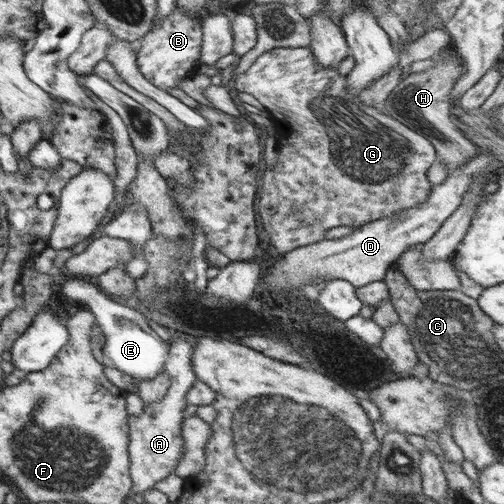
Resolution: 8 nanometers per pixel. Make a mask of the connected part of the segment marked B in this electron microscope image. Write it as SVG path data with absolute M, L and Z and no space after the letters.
M177 9L168 19L155 18L151 32L136 40L136 64L145 78L158 89L169 93L180 87L179 82L196 76L202 52L202 28L197 18L190 18L187 14Z

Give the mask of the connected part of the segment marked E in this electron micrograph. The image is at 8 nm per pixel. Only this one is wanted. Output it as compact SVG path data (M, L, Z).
M80 276L66 277L62 281L62 292L72 298L85 302L88 310L94 313L98 326L104 334L102 353L105 360L116 369L132 375L134 382L152 379L165 371L165 362L170 354L170 347L148 324L147 317L134 308L126 307L100 292L94 283L80 279Z

